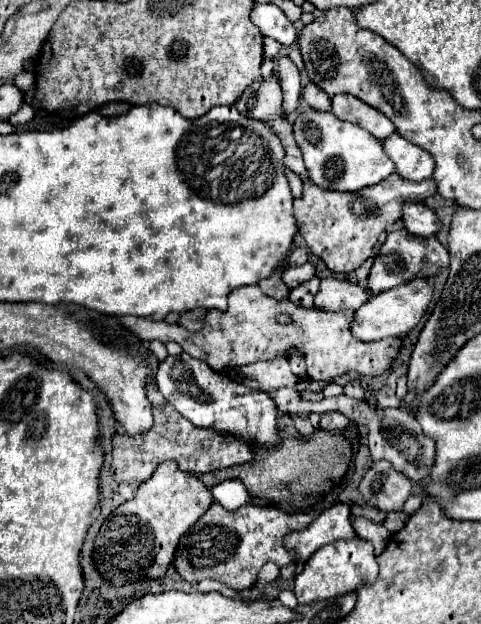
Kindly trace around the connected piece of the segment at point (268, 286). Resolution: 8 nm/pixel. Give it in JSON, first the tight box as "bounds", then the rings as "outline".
{"bounds":[258,270,290,298],"outline":[[[282,270],[274,272],[268,280],[262,280],[258,286],[260,286],[264,292],[268,292],[268,296],[288,298],[288,294],[290,294],[290,290],[288,290],[288,288],[284,286],[284,282],[282,282]]]}

